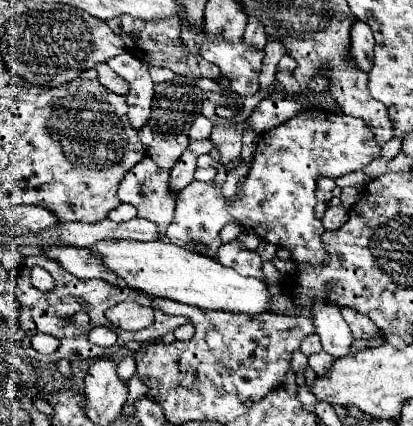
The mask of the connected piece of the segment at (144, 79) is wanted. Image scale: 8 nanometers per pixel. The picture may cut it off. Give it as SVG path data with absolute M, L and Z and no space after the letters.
M124 52L116 58L110 58L108 66L130 84L130 92L126 96L126 102L130 106L128 118L132 128L140 130L150 116L150 104L154 94L154 82L148 74L148 64L140 62L130 52Z

